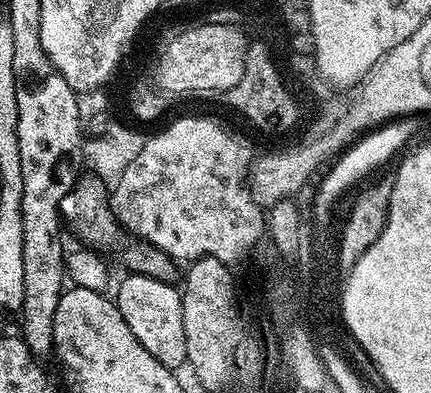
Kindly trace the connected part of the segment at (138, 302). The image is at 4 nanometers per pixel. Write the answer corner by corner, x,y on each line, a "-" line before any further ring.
125,274
125,279
115,288
114,302
122,313
126,325
130,325
130,333
142,341
142,349
150,353
162,365
176,369
179,363
187,360
186,329
182,329
181,292
171,286
171,282
145,275

